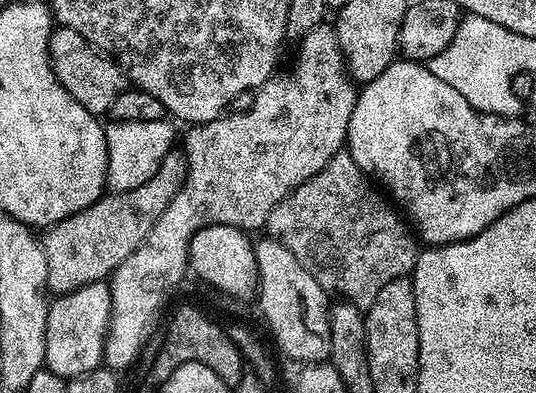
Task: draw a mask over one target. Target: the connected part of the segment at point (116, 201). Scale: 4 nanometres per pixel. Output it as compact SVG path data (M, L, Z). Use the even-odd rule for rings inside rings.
M174 147L163 159L159 171L143 187L135 187L129 193L113 193L102 196L101 200L87 207L81 213L71 215L67 219L58 221L56 225L50 225L44 230L40 238L41 246L49 260L49 289L54 294L62 295L73 293L75 290L90 285L93 281L105 281L116 271L128 257L136 252L140 245L146 244L149 240L149 232L155 227L155 223L167 211L167 207L175 199L175 195L181 190L185 182L187 166L185 154L180 148Z

